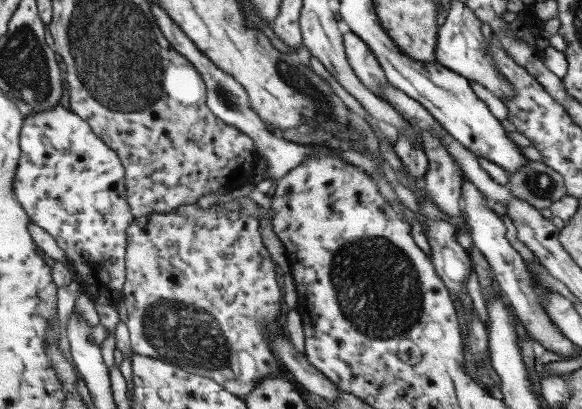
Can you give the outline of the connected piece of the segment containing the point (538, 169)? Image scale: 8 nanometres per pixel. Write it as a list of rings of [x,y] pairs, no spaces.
[[[532,161],[509,174],[508,189],[516,199],[522,199],[537,210],[548,209],[566,196],[566,185],[560,173],[544,162]]]

